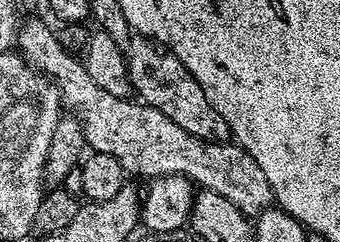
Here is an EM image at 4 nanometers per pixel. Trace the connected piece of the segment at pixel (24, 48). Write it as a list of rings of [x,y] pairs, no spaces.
[[[25,17],[21,21],[21,26],[17,30],[16,46],[19,53],[35,70],[39,70],[49,82],[56,85],[60,92],[61,103],[67,109],[69,106],[72,109],[69,111],[79,118],[80,123],[84,126],[85,143],[95,153],[105,153],[106,156],[112,156],[118,160],[121,168],[129,175],[146,174],[146,178],[151,180],[161,178],[164,174],[181,174],[192,179],[197,187],[210,192],[218,192],[218,196],[226,196],[226,200],[230,200],[230,204],[234,204],[243,214],[249,216],[260,214],[273,205],[270,180],[266,180],[266,172],[262,172],[262,168],[259,166],[258,160],[254,160],[254,156],[250,156],[241,146],[237,146],[231,141],[203,142],[198,136],[186,132],[186,128],[178,128],[178,124],[174,124],[170,120],[170,116],[162,116],[162,112],[158,112],[158,108],[147,106],[142,101],[133,100],[131,97],[110,96],[110,92],[98,88],[98,84],[94,84],[94,80],[90,80],[90,72],[86,72],[83,61],[77,55],[75,58],[52,35],[51,28],[42,19]]]

